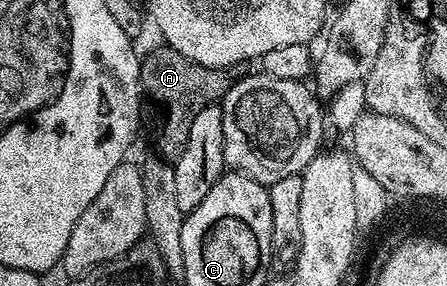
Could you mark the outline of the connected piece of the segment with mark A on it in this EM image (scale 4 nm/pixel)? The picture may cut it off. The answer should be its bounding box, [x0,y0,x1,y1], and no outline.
[140,45,230,161]

